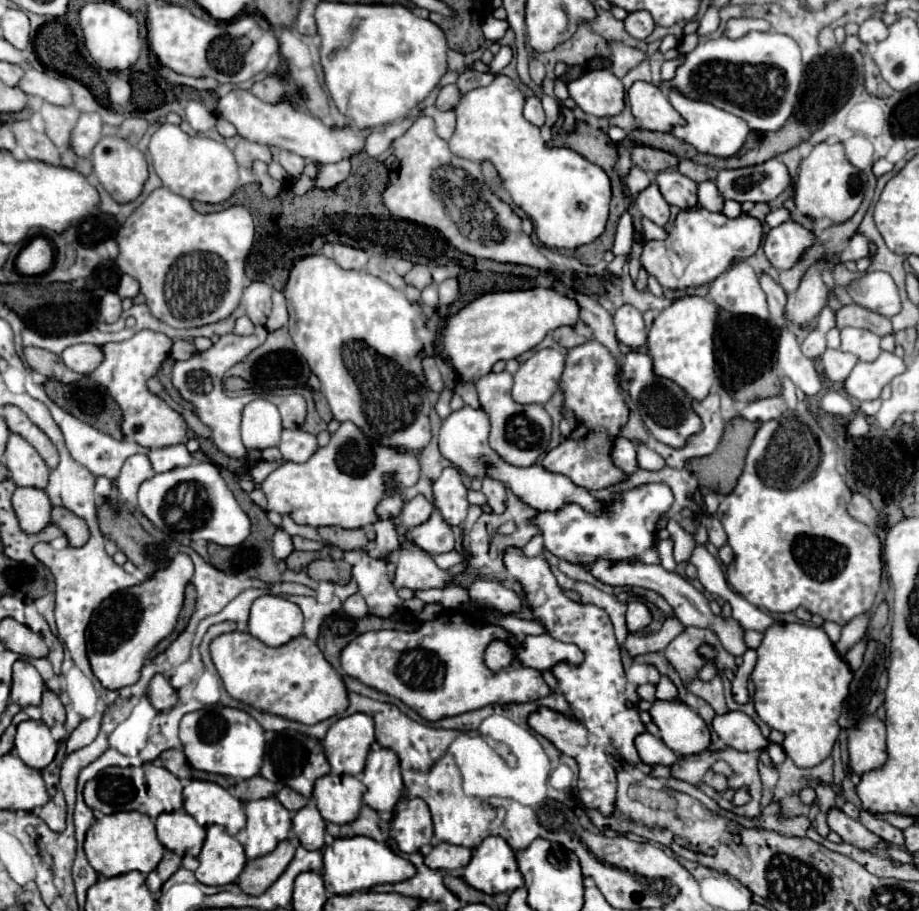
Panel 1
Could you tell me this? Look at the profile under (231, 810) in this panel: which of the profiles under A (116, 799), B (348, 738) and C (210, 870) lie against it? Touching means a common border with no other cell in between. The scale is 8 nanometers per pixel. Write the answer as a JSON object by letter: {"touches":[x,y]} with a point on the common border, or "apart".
{"A":{"touches":[182,795]},"B":"apart","C":{"touches":[224,828]}}

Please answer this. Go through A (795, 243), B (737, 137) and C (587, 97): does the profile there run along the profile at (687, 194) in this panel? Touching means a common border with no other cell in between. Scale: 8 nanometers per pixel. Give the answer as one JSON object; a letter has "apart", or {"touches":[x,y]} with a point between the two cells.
{"A":"apart","B":"apart","C":"apart"}

